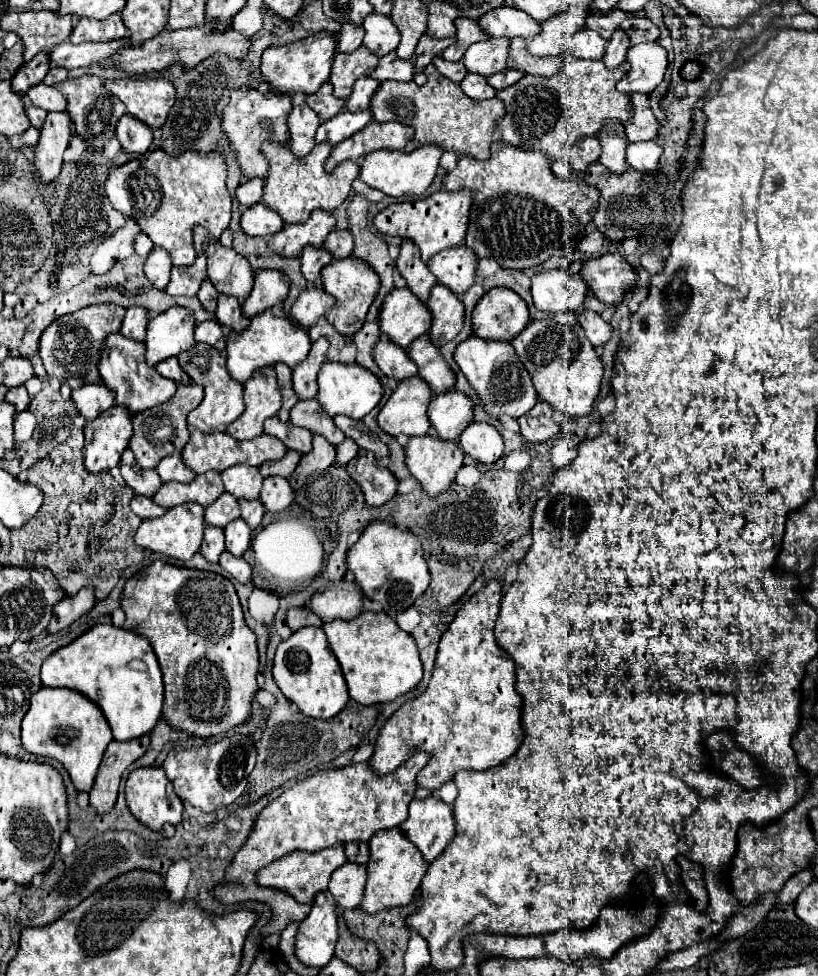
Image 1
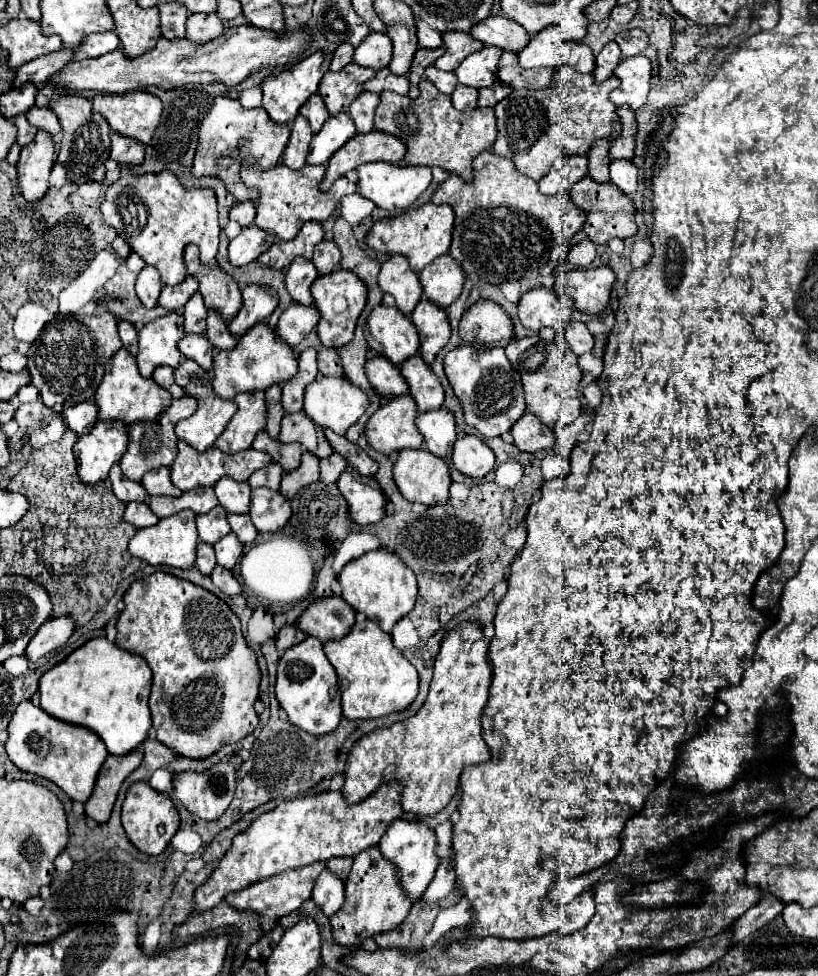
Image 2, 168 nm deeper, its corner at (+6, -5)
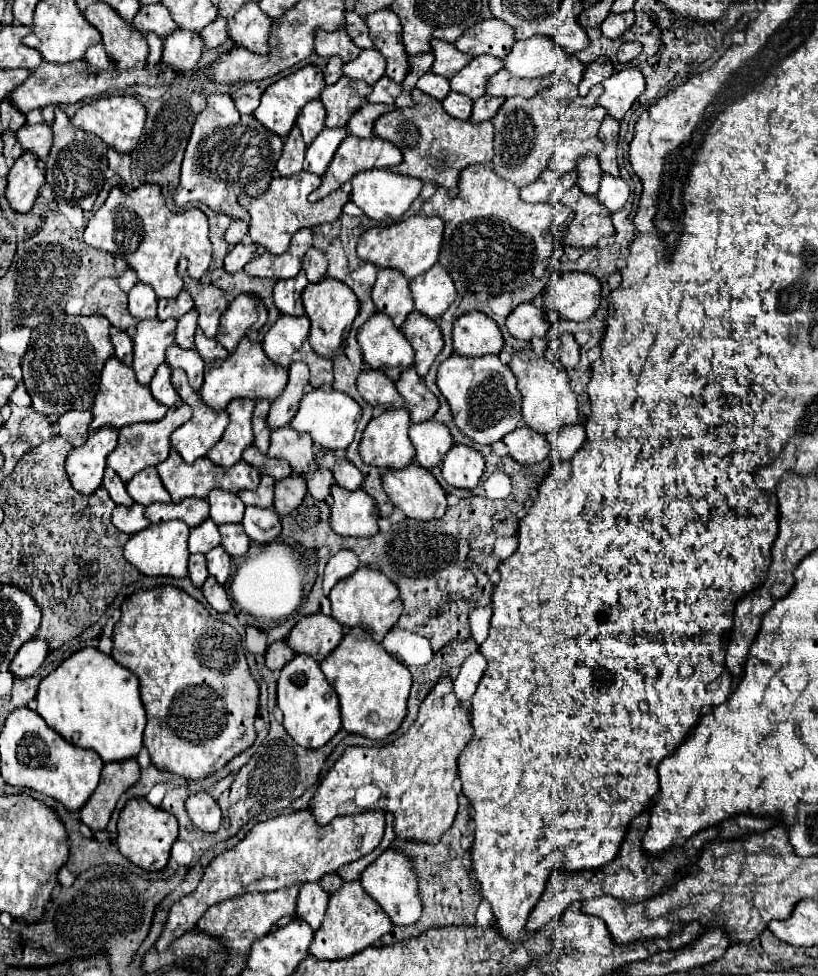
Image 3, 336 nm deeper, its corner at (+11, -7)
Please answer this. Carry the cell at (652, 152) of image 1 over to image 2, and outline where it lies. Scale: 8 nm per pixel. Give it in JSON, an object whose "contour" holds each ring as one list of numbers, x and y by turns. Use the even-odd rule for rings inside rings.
{"contour":[[614,161,610,163,610,181,624,195,632,195,638,187,638,169,632,165,632,161]]}

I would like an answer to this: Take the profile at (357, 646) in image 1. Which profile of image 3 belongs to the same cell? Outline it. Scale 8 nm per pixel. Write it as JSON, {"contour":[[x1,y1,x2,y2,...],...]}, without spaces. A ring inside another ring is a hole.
{"contour":[[353,627,347,631,341,643,321,661,321,671,339,695,341,723,349,733,383,739,393,733,407,715,411,673,403,663,393,659,381,643,375,643,367,629]]}

